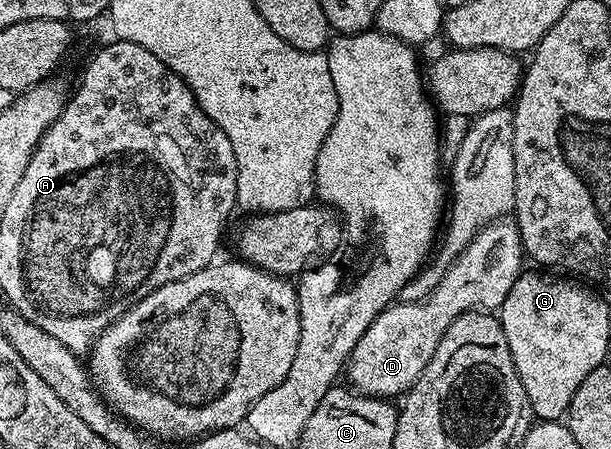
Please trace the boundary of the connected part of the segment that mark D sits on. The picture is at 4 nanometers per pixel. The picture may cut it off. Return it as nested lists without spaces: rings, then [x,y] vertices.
[[[494,222],[482,228],[456,260],[446,267],[449,269],[441,285],[426,300],[417,300],[414,304],[394,302],[373,319],[349,355],[348,383],[367,396],[397,398],[408,392],[419,374],[423,374],[427,362],[431,362],[447,326],[451,326],[455,318],[474,311],[478,306],[485,310],[500,309],[523,271],[521,260],[521,232],[516,223]]]

